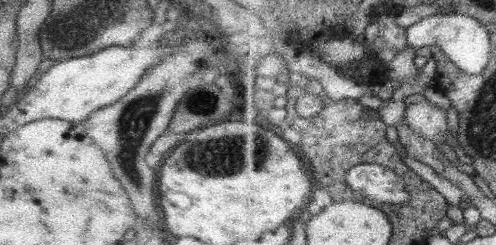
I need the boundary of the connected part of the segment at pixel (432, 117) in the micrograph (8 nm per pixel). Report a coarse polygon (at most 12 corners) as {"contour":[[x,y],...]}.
{"contour":[[434,103],[407,105],[406,123],[436,143],[450,133],[448,113]]}

